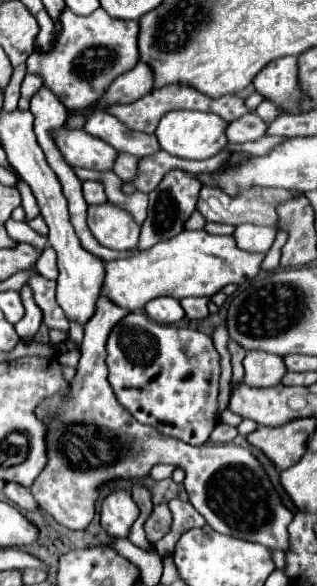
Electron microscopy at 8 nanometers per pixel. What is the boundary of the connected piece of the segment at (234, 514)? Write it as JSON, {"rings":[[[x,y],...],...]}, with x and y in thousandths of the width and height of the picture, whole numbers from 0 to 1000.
{"rings":[[[312,503],[306,510],[306,527],[300,538],[268,551],[268,575],[256,585],[256,613],[243,623],[243,643],[224,654],[224,677],[199,684],[192,677],[148,681],[123,698],[123,712],[155,722],[155,739],[148,739],[148,780],[155,790],[142,794],[136,807],[110,817],[98,828],[98,841],[110,855],[123,858],[129,869],[142,869],[186,896],[211,903],[268,903],[293,879],[300,879],[300,852],[306,852],[306,831],[325,828],[344,817],[388,817],[388,814],[457,814],[489,790],[539,790],[565,794],[584,804],[584,834],[596,845],[603,862],[647,882],[653,896],[672,899],[685,910],[823,927],[836,933],[886,937],[905,930],[905,896],[924,886],[924,875],[893,865],[874,838],[861,834],[849,814],[823,800],[817,787],[767,763],[741,759],[590,759],[577,753],[552,753],[546,746],[514,746],[508,739],[489,739],[470,725],[438,725],[375,684],[363,684],[363,671],[350,657],[338,654],[338,575],[350,561],[394,541],[407,538],[401,527],[363,520],[350,510],[331,503]]]}

